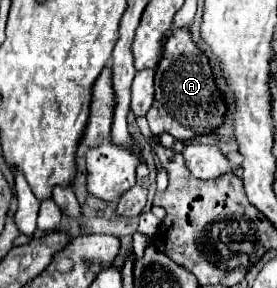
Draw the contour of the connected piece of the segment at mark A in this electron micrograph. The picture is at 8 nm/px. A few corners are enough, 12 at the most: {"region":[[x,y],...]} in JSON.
{"region":[[173,30],[147,114],[155,136],[217,130],[227,114],[207,54]]}

